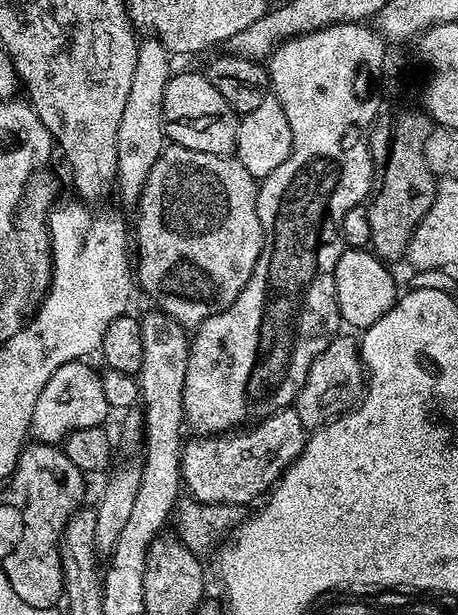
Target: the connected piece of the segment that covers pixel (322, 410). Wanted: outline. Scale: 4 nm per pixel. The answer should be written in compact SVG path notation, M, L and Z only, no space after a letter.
M344 335L333 336L331 342L326 346L326 350L322 350L322 354L318 354L318 358L314 358L314 362L306 374L306 382L302 382L302 390L296 395L294 407L298 418L302 418L302 426L305 430L321 428L328 421L344 415L359 401L365 391L366 373L360 363L360 346L357 337L355 335L352 335L353 337Z

